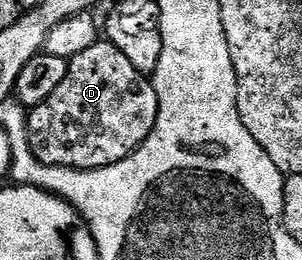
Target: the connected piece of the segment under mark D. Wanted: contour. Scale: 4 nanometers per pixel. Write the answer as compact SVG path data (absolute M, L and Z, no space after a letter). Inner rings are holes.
M101 39L89 51L72 57L67 63L67 74L61 79L57 91L45 99L27 115L27 139L29 147L42 165L66 169L104 169L110 165L126 162L143 140L151 134L157 123L157 91L154 84L117 51L110 41Z

